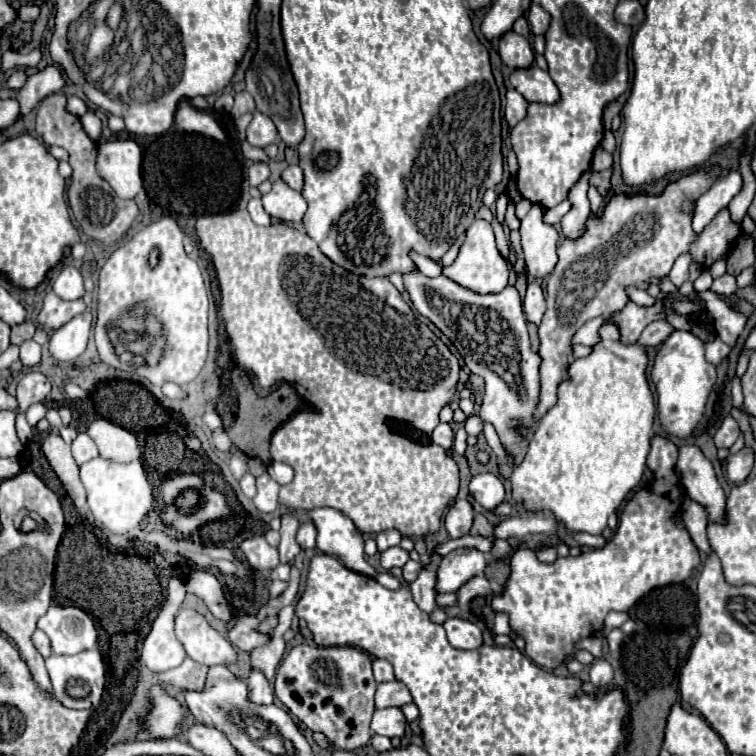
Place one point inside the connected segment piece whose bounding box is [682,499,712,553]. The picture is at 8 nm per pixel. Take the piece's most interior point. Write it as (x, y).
(694, 515)

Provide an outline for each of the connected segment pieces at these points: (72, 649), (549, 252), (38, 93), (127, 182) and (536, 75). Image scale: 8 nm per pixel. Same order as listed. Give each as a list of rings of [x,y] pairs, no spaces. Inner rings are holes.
[[[52,603],[48,613],[38,621],[38,629],[50,637],[56,655],[74,655],[98,645],[92,619],[78,607],[60,607]]]
[[[532,205],[530,213],[522,219],[520,235],[528,275],[532,279],[544,279],[554,271],[556,265],[556,249],[560,239],[558,231],[544,223],[540,207]]]
[[[48,65],[44,71],[38,71],[32,77],[28,77],[14,97],[20,105],[20,119],[32,113],[32,109],[42,99],[46,99],[52,93],[58,93],[62,87],[64,87],[64,79],[60,75],[60,69],[54,65]]]
[[[116,139],[98,145],[96,169],[122,199],[134,199],[142,191],[142,153],[136,141]]]
[[[530,65],[528,69],[514,69],[510,75],[510,83],[520,95],[524,95],[526,101],[536,101],[536,103],[558,103],[560,101],[560,91],[548,71],[542,71],[536,65]]]

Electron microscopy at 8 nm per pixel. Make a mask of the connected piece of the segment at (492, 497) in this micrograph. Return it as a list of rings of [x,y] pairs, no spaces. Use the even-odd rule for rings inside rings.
[[[480,473],[472,477],[470,481],[470,495],[476,503],[480,503],[484,509],[494,509],[504,501],[504,485],[498,475],[492,473]]]

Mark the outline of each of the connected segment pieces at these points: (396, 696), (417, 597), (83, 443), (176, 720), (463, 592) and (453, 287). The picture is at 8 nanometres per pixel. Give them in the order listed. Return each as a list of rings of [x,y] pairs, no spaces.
[[[390,681],[390,683],[380,683],[376,687],[376,709],[402,707],[406,703],[412,703],[412,695],[402,683]]]
[[[436,547],[430,551],[430,561],[428,565],[424,565],[416,577],[416,581],[410,583],[410,591],[414,595],[414,601],[418,603],[418,607],[426,613],[436,609],[436,591],[434,591],[434,583],[436,583],[436,569],[440,563],[440,555],[436,553]]]
[[[80,433],[80,435],[76,437],[76,441],[72,443],[72,453],[74,453],[76,463],[82,465],[82,463],[98,457],[98,447],[96,447],[96,443],[88,437],[88,433]]]
[[[160,685],[152,687],[152,711],[148,715],[148,727],[146,731],[138,733],[138,739],[152,739],[152,737],[172,737],[174,733],[182,731],[184,721],[184,709],[182,705],[168,695]]]
[[[472,577],[464,587],[460,587],[458,603],[460,601],[472,601],[478,595],[494,595],[494,589],[486,577]]]
[[[418,269],[408,271],[402,279],[416,311],[428,317],[454,343],[468,369],[484,379],[486,391],[480,417],[496,427],[506,451],[520,461],[526,453],[528,441],[520,437],[518,425],[532,419],[538,403],[540,355],[530,349],[526,317],[516,287],[508,285],[502,293],[478,295],[444,275],[432,279]]]

